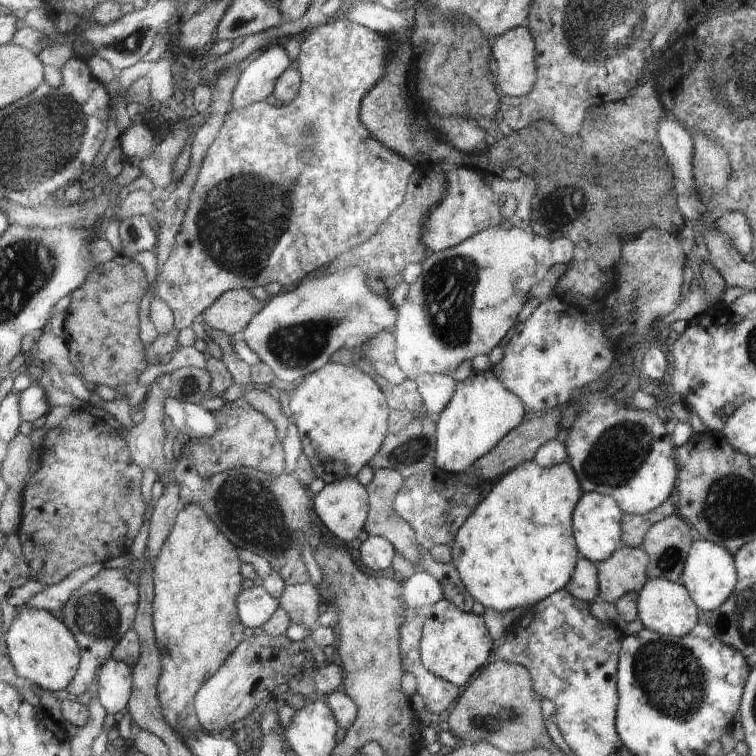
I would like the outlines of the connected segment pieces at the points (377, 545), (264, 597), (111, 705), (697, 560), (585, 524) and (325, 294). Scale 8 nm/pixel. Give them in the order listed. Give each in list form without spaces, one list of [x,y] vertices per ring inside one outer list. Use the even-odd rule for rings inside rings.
[[[363,536],[363,544],[356,552],[358,560],[368,570],[386,570],[396,558],[392,544],[383,537]]]
[[[252,586],[239,595],[237,612],[249,628],[262,626],[279,607],[279,602],[262,586]]]
[[[110,658],[100,670],[95,692],[109,713],[118,714],[129,708],[134,685],[135,668],[127,662]]]
[[[700,538],[689,550],[682,578],[682,584],[689,590],[693,601],[702,610],[712,612],[724,605],[736,590],[739,582],[736,558],[726,547]]]
[[[584,493],[573,514],[573,531],[580,555],[594,564],[611,558],[622,544],[622,517],[624,512],[609,495]]]
[[[354,265],[350,266],[346,272],[342,268],[336,272],[332,270],[330,274],[328,271],[320,272],[312,280],[306,279],[295,290],[270,297],[265,308],[254,316],[239,337],[259,356],[264,364],[272,369],[276,378],[280,378],[284,382],[294,382],[298,378],[304,378],[315,370],[321,369],[342,347],[358,348],[364,338],[372,339],[383,331],[393,334],[398,318],[397,308],[393,307],[389,300],[375,294],[369,288],[363,271]]]

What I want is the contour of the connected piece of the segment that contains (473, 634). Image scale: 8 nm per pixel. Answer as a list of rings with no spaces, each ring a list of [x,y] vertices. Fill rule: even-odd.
[[[445,598],[438,601],[436,605],[431,605],[427,609],[424,616],[426,622],[426,630],[422,630],[422,656],[421,661],[426,662],[426,670],[438,674],[438,678],[446,679],[448,682],[453,682],[456,686],[468,684],[468,680],[472,678],[472,674],[486,666],[490,652],[492,652],[492,638],[486,628],[485,620],[482,616],[475,614],[472,611],[464,612],[459,609],[454,603]]]

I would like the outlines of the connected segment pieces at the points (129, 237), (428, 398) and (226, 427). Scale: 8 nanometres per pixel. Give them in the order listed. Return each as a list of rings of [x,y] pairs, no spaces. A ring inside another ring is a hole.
[[[147,215],[126,217],[122,220],[120,233],[124,244],[124,254],[136,259],[135,254],[150,250],[155,252],[159,243],[160,230],[154,230]]]
[[[420,374],[413,381],[417,384],[425,404],[425,414],[439,416],[446,409],[456,391],[457,382],[452,375]]]
[[[244,397],[231,402],[226,401],[220,409],[212,411],[212,414],[218,425],[217,432],[207,437],[192,438],[194,444],[204,444],[194,448],[191,455],[202,478],[208,480],[216,473],[234,467],[252,467],[267,475],[281,476],[284,472],[284,452],[271,420],[252,408]]]

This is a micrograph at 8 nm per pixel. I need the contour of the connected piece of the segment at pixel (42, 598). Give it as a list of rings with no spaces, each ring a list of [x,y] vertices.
[[[101,562],[82,567],[73,572],[65,581],[48,587],[43,593],[36,596],[30,605],[36,605],[38,608],[49,611],[64,610],[72,600],[72,596],[78,594],[82,586],[90,582],[94,576],[98,576],[104,568],[104,563]]]

